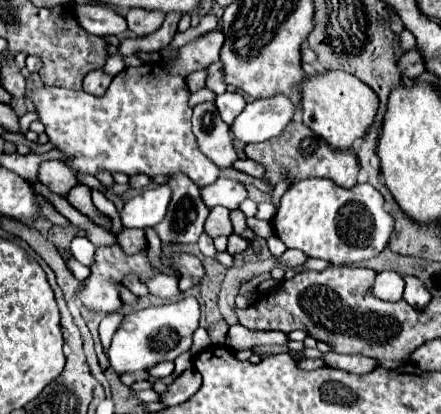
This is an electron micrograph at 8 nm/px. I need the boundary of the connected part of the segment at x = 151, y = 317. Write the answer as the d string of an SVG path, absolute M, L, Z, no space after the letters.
M187 296L173 304L143 308L133 314L127 314L107 350L109 362L119 374L149 370L159 362L173 362L179 354L191 348L193 332L197 330L197 326L199 326L199 304L193 296Z

